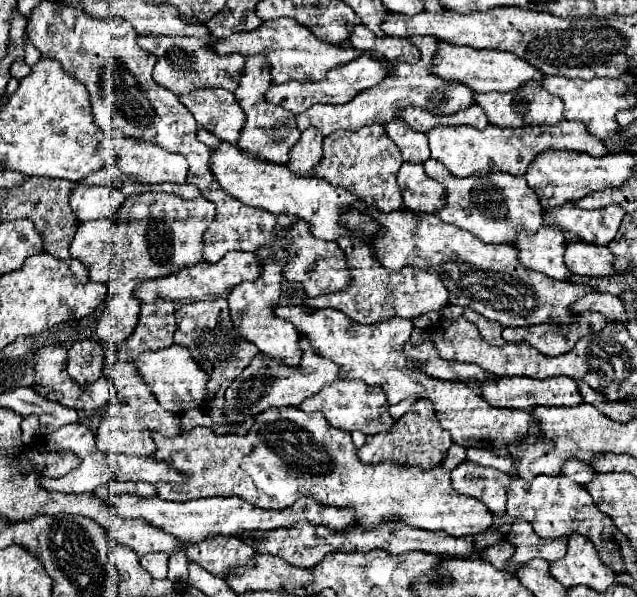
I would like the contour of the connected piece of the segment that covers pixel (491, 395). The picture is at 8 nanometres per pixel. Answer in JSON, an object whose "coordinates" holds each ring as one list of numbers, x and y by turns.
{"coordinates":[[511,376,511,378,501,378,499,384,481,384,483,388,483,398,501,408,519,408,525,412,533,412,537,406,579,406,583,402,583,396,575,384,575,380,567,376,557,376,557,378,547,378,547,380,535,380,527,376]]}

